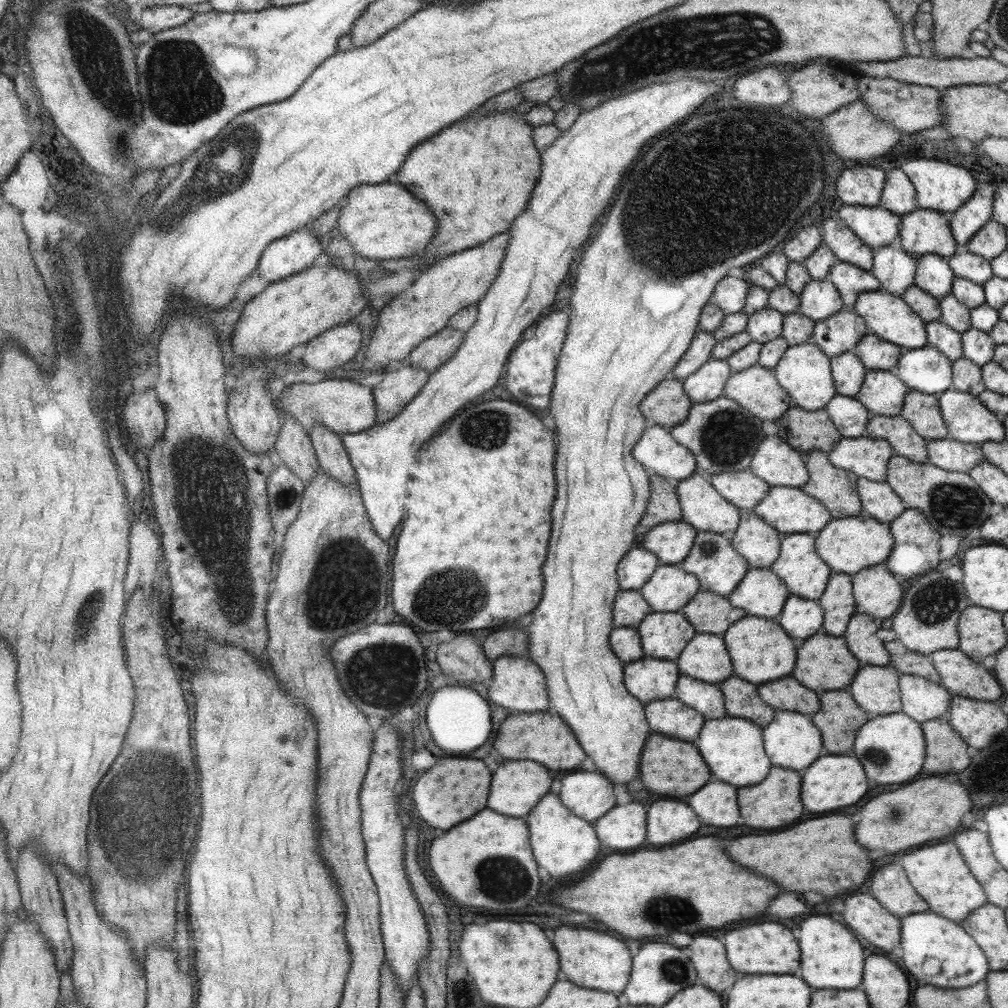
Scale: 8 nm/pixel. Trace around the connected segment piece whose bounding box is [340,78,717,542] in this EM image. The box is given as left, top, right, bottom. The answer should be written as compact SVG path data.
M689 78L671 82L667 86L663 86L663 82L642 86L633 92L610 98L591 110L581 111L571 126L561 131L557 140L540 152L538 181L530 192L523 212L515 217L507 230L510 233L508 247L505 249L497 278L489 285L485 296L476 302L478 311L475 322L464 332L464 341L461 342L459 350L430 374L422 390L391 420L374 424L355 434L340 435L354 468L365 512L381 540L387 542L389 536L393 534L391 528L395 528L403 518L403 512L405 512L403 502L407 496L406 482L411 476L410 465L413 464L423 445L459 410L462 410L463 406L467 406L473 398L481 396L481 392L495 386L495 382L501 376L501 368L505 366L510 353L516 348L521 338L521 332L527 326L531 326L545 308L551 306L557 286L568 272L573 254L589 238L591 224L597 222L597 216L603 214L603 210L607 208L617 184L621 182L623 172L627 170L625 166L631 166L639 150L645 146L645 140L661 134L673 124L679 124L709 94L713 94L713 90L717 90L717 86L705 84L699 80L689 80Z

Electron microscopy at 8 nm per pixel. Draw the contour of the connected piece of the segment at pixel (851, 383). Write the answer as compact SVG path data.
M853 351L830 360L832 380L837 395L854 397L860 391L867 370Z

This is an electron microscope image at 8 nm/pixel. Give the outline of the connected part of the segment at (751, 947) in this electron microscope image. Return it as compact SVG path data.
M763 922L763 924L751 924L745 928L729 930L723 938L727 960L735 972L743 974L793 974L799 968L799 948L797 940L785 928L777 922Z

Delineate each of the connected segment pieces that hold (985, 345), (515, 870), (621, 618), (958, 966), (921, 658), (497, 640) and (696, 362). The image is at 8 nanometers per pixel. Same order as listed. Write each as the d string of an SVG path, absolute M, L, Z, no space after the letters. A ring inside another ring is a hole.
M969 327L960 333L962 357L979 367L992 361L995 344L990 333Z
M483 808L469 820L447 830L441 838L435 838L429 846L427 862L441 888L465 906L487 910L523 908L539 888L539 866L532 855L527 828L521 817Z
M620 589L613 603L612 624L614 627L636 627L651 612L638 590Z
M917 912L901 920L901 948L903 948L901 962L905 970L911 976L923 980L925 984L933 984L939 988L965 988L983 980L985 974L989 972L983 952L965 934L965 930L952 920L937 916L933 912ZM929 958L935 958L939 962L939 972L933 976L927 976L923 972L923 962Z
M897 639L882 643L889 653L890 664L897 668L900 674L922 676L929 682L940 684L937 670L925 655L907 650Z
M499 630L489 634L482 647L490 661L500 656L527 657L528 635L521 630Z
M698 330L693 335L693 341L681 359L674 365L670 377L681 382L696 372L703 363L711 359L711 350L716 344L710 332Z

